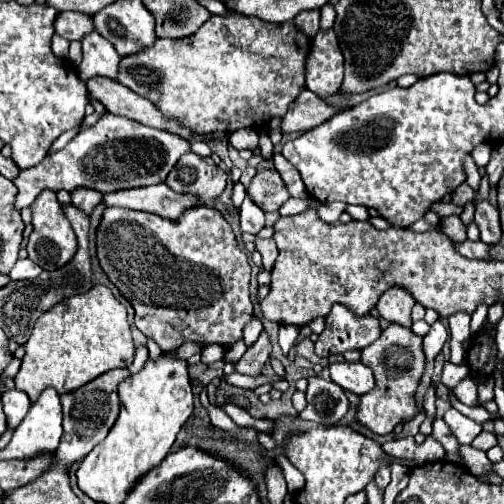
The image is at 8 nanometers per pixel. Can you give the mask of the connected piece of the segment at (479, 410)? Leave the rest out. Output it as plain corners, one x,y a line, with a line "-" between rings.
450,391
450,404
451,407
457,409
459,412
461,412
463,415
473,419
477,423
484,423
487,420
497,420
502,419
501,415
499,413
493,415
489,413
483,406
479,407
468,407
464,404
462,404

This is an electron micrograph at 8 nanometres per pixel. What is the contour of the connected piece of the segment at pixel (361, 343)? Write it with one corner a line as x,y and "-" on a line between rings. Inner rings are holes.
333,305
325,321
327,325
315,343
315,353
319,357
328,358
335,353
345,353
347,349
363,349
381,335
379,319
371,315
353,317
343,305

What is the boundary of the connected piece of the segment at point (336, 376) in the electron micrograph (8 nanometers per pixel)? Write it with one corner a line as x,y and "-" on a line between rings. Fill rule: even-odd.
351,361
331,363
329,371
331,371
331,379
339,387
343,387
345,391
351,391
355,395
367,393
375,385
373,371
363,363
351,363

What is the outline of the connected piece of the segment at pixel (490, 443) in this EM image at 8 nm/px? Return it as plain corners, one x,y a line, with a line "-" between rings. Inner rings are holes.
481,431
477,437
475,437
475,441
471,443
475,449
481,449
481,451
489,451
491,447
495,447
497,445
497,437
495,437
495,433
487,433
487,431

